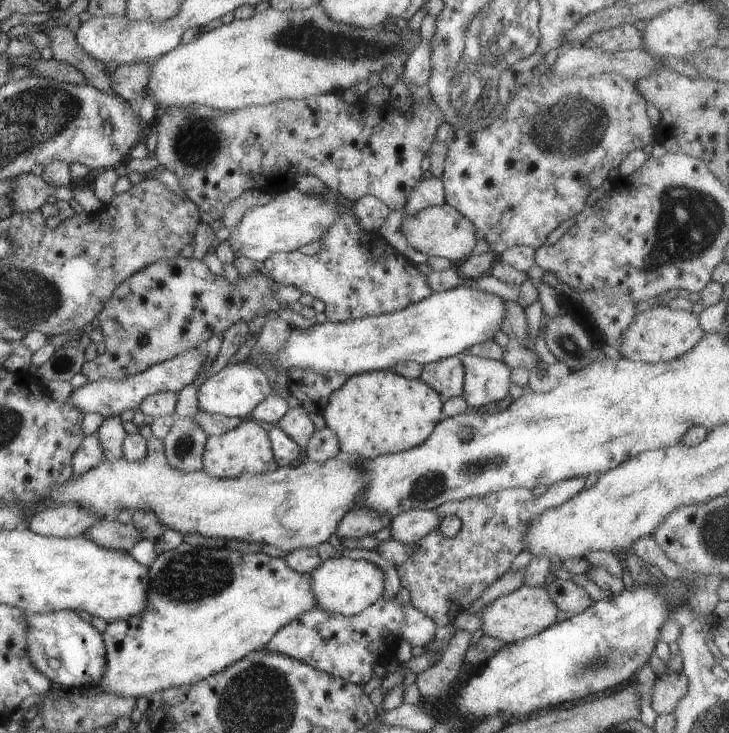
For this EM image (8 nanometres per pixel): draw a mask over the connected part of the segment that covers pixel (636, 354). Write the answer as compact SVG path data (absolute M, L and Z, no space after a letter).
M657 305L635 314L629 326L625 326L619 344L614 348L622 357L649 364L667 362L691 350L704 331L699 327L698 316L684 310L671 310L667 305Z

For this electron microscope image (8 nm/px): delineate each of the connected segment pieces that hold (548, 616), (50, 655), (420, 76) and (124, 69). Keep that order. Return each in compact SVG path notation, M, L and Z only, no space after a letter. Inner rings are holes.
M522 584L519 588L495 598L482 608L480 629L489 638L495 638L504 643L517 642L549 628L557 621L557 612L559 610L551 602L545 586Z
M76 610L25 613L25 640L31 666L62 689L89 689L105 670L106 647L101 633L90 622L85 622Z
M421 37L417 46L411 50L411 54L404 62L404 68L401 72L403 84L415 84L423 86L427 84L430 66L431 66L431 39Z
M135 62L123 64L109 75L109 86L115 95L123 100L135 100L140 98L144 92L144 84L149 78L150 62Z

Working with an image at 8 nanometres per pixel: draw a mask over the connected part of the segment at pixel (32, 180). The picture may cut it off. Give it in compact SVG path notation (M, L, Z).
M22 172L11 179L11 210L13 213L37 210L58 188L47 184L41 176Z

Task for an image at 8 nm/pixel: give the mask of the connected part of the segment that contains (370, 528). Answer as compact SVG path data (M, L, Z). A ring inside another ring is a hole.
M354 508L343 516L334 533L338 540L343 538L361 538L374 535L377 530L385 528L390 524L391 516L377 514L369 508Z

